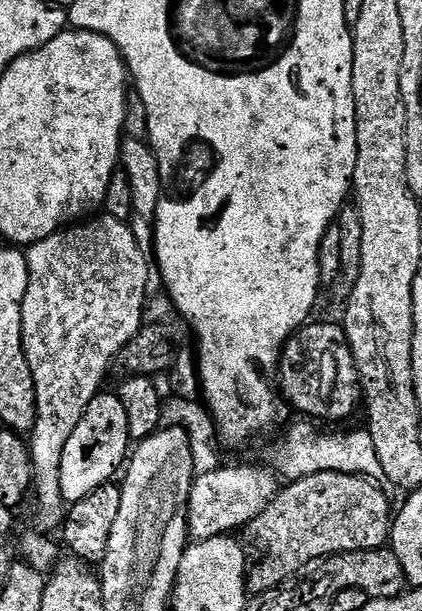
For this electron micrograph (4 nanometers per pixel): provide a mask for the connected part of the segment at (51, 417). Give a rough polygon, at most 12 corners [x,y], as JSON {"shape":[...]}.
{"shape":[[114,215],[25,252],[37,526],[64,445],[144,326],[150,267]]}

